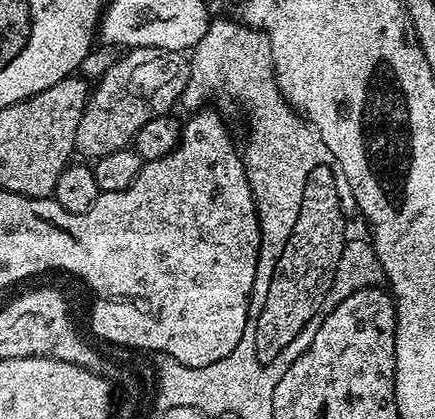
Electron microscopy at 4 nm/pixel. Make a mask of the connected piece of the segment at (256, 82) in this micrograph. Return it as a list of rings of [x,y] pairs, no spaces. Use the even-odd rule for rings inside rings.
[[[223,17],[220,21],[219,18],[212,20],[205,35],[195,44],[190,54],[187,90],[181,98],[182,108],[187,108],[187,111],[198,110],[204,104],[203,92],[206,89],[220,89],[229,100],[243,105],[244,111],[248,113],[247,125],[251,130],[247,133],[247,146],[244,144],[241,152],[243,166],[255,196],[255,210],[259,213],[259,258],[251,288],[255,305],[249,303],[247,313],[255,313],[256,320],[261,316],[261,307],[265,307],[265,295],[269,295],[269,283],[273,279],[273,271],[277,268],[277,259],[281,259],[289,243],[289,235],[297,223],[297,215],[301,211],[301,195],[305,191],[305,179],[309,179],[309,171],[313,171],[313,167],[328,164],[332,156],[329,147],[325,147],[319,130],[314,129],[307,118],[302,113],[296,113],[283,98],[283,92],[275,82],[271,40],[259,29],[250,29],[238,19],[230,21],[229,18]]]

